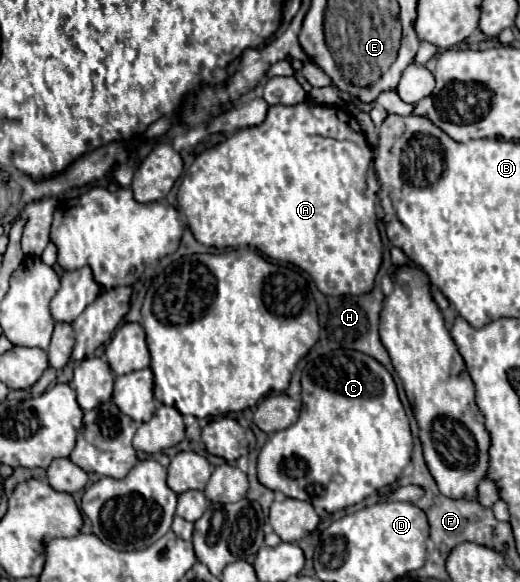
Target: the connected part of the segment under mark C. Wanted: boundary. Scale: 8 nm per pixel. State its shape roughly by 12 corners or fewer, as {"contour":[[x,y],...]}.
{"contour":[[336,349],[258,479],[328,513],[394,483],[412,433],[392,375]]}

